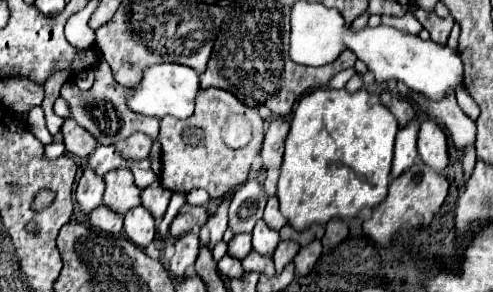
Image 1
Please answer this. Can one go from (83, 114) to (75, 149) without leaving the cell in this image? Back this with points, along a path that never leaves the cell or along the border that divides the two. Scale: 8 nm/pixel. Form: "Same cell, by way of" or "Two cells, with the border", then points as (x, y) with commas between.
Two cells, with the border (71, 117), (74, 118), (74, 121), (80, 127), (83, 127), (86, 131), (90, 132), (90, 135), (94, 136), (97, 144)

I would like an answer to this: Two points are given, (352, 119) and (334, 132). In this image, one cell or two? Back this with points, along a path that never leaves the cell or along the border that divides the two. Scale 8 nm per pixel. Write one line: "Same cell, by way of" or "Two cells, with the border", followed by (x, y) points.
Same cell, by way of (347, 132)

